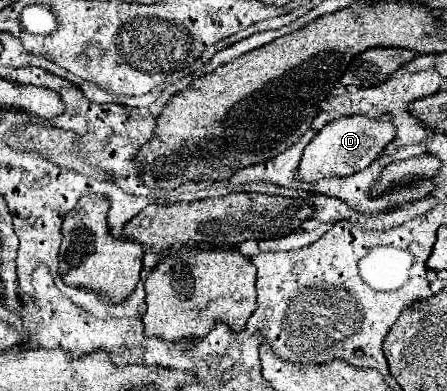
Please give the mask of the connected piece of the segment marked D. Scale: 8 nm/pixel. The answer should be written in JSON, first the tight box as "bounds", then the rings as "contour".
{"bounds":[298,115,396,183],"contour":[[[386,115],[382,119],[368,117],[340,117],[324,125],[318,135],[306,145],[304,155],[298,165],[298,179],[306,183],[316,183],[326,177],[348,177],[362,169],[366,169],[394,139],[396,129],[392,127],[392,119]]]}

